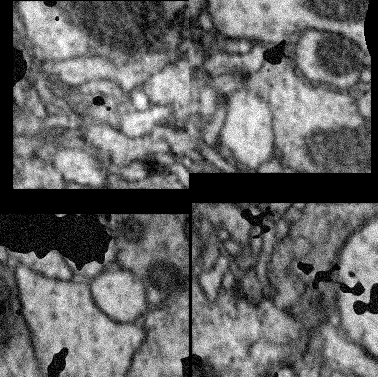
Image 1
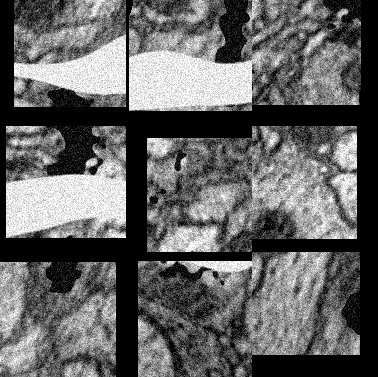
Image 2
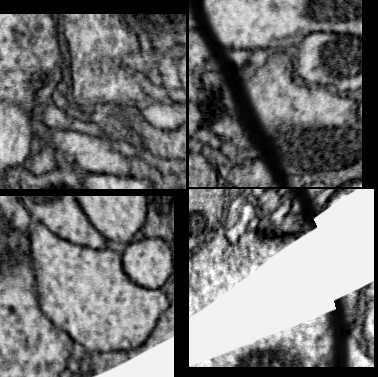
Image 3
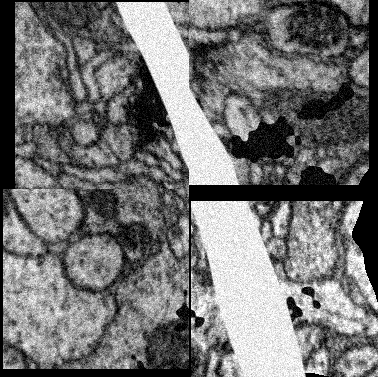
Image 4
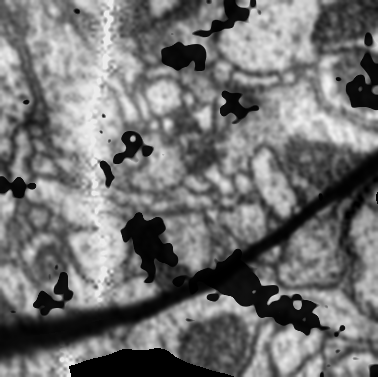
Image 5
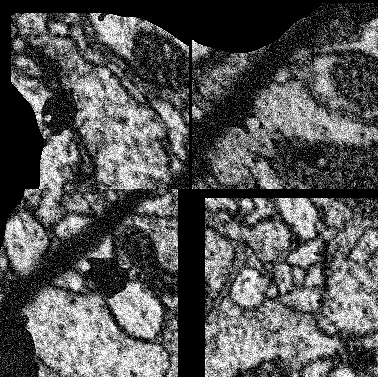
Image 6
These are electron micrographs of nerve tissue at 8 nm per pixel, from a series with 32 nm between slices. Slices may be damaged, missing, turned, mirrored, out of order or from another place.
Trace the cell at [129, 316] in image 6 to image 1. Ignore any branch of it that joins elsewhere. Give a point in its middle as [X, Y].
[120, 294]

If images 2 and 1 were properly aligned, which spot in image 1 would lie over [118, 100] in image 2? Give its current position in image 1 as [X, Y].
[43, 95]

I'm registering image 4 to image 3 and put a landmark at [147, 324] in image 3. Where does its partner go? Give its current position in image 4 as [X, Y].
[95, 331]

